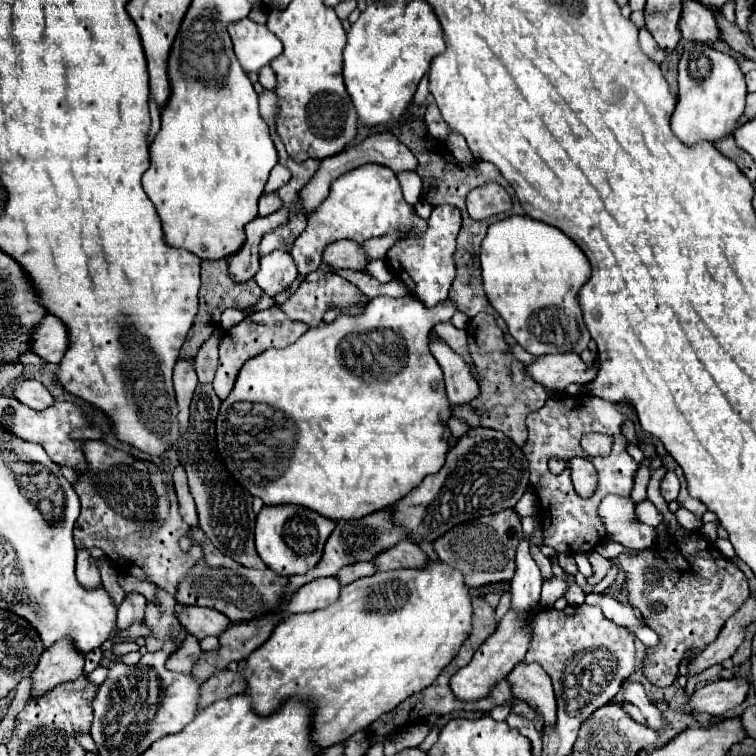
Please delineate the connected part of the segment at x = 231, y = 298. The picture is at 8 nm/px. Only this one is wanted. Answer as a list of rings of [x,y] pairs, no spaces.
[[[217,259],[217,261],[203,261],[201,263],[201,289],[199,289],[199,313],[195,317],[195,323],[187,335],[187,341],[181,349],[179,359],[183,357],[195,357],[199,347],[209,339],[209,335],[219,327],[219,317],[227,307],[235,307],[235,309],[247,309],[253,307],[259,297],[263,295],[261,287],[255,283],[255,279],[239,283],[229,275],[229,261],[227,259]]]

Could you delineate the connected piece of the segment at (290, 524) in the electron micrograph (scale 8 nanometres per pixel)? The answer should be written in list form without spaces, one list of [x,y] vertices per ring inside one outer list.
[[[287,505],[287,507],[263,507],[257,515],[255,523],[255,547],[263,563],[273,569],[275,573],[283,577],[307,573],[315,569],[323,555],[325,541],[329,539],[331,531],[335,527],[335,521],[319,517],[317,513],[311,513],[309,509]]]

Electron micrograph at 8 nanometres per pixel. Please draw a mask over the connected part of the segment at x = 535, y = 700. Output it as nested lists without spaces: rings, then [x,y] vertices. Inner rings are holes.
[[[519,663],[507,679],[511,681],[511,687],[515,687],[515,693],[519,693],[519,697],[527,701],[543,717],[545,725],[553,727],[557,719],[557,705],[547,673],[543,673],[539,665]]]

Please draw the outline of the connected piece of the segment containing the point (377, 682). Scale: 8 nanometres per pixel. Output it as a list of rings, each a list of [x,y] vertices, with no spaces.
[[[429,559],[425,567],[421,569],[397,569],[397,571],[387,571],[387,573],[379,573],[373,577],[365,577],[359,579],[351,585],[345,585],[341,589],[341,595],[335,603],[331,603],[325,609],[319,611],[311,611],[311,613],[299,613],[299,615],[287,615],[271,633],[271,637],[255,651],[251,653],[251,657],[245,659],[245,669],[247,669],[247,693],[251,693],[255,697],[255,709],[259,709],[259,713],[271,713],[271,709],[275,709],[275,705],[279,705],[279,701],[283,701],[283,697],[293,697],[293,695],[303,695],[303,697],[315,697],[315,701],[319,701],[319,713],[315,713],[315,745],[319,745],[319,751],[341,743],[345,739],[349,739],[353,733],[367,729],[373,721],[377,721],[383,713],[395,709],[401,701],[405,701],[407,697],[411,697],[417,691],[423,691],[427,685],[431,685],[437,675],[451,663],[451,659],[457,655],[461,643],[467,639],[471,631],[471,595],[469,595],[469,587],[465,583],[465,577],[451,569],[449,565],[445,565],[439,559]]]

